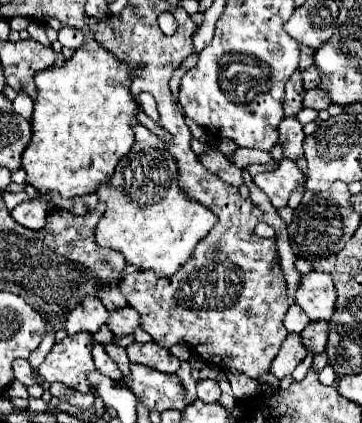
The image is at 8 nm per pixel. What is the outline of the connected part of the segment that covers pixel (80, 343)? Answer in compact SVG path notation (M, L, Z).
M80 332L72 338L64 338L60 344L54 344L52 352L38 366L38 372L46 382L62 382L78 392L94 390L86 380L86 372L94 370L90 332Z

